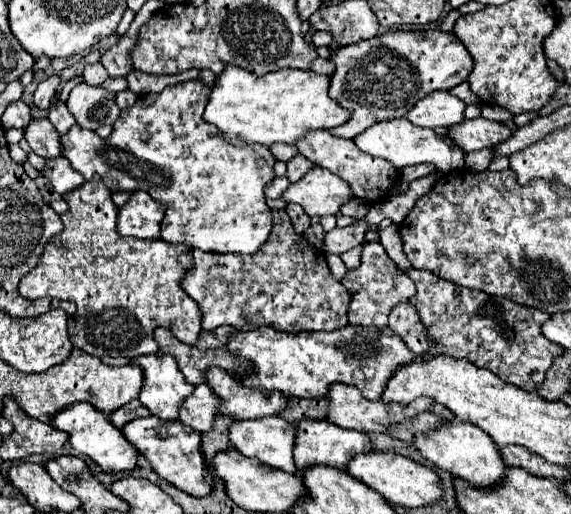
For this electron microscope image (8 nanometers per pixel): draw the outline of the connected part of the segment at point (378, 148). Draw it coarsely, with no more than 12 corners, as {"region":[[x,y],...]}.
{"region":[[406,117],[354,137],[360,151],[398,169],[464,167],[462,149]]}

